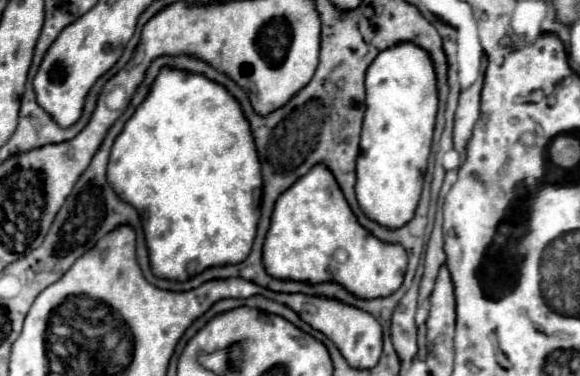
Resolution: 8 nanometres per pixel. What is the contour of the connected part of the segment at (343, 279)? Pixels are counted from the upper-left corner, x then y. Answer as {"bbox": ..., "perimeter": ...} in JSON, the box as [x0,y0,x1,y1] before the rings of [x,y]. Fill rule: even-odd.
{"bbox":[262,165,408,299],"perimeter":[[[318,165],[318,169],[300,177],[278,197],[264,241],[262,263],[274,279],[302,281],[308,285],[334,281],[360,299],[378,299],[388,297],[402,285],[408,261],[400,245],[382,243],[358,225],[334,175]]]}

